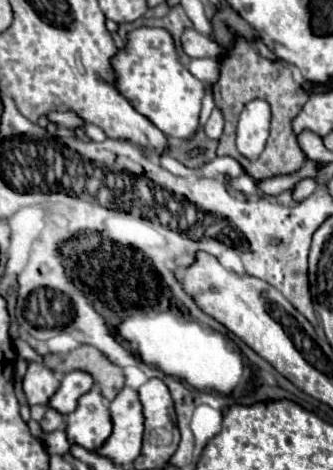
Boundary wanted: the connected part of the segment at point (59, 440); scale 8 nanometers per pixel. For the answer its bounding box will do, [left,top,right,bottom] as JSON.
[41,430,69,454]

